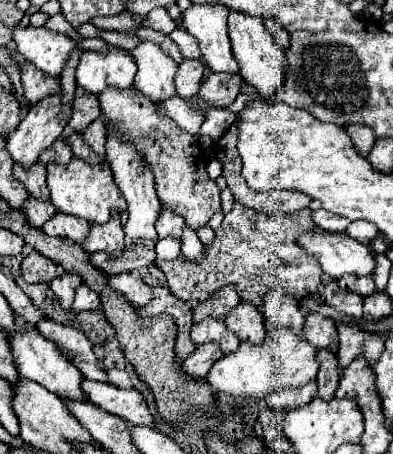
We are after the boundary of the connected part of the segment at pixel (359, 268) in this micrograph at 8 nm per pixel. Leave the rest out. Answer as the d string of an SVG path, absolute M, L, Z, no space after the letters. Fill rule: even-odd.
M303 234L299 244L309 254L313 254L319 260L323 272L335 280L339 280L345 274L353 274L359 278L371 276L377 266L377 260L371 254L371 250L365 244L349 238L347 234Z

